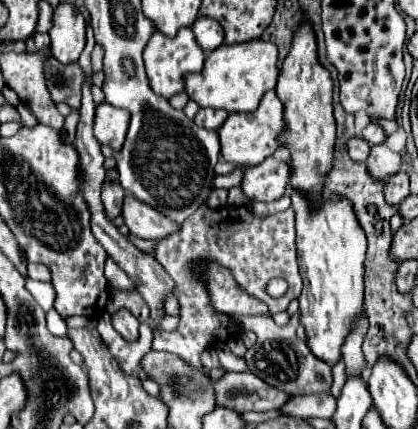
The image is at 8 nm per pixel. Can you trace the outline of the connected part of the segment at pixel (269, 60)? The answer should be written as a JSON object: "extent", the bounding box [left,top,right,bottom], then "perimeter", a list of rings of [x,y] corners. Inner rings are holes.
{"extent":[184,39,278,113],"perimeter":[[[256,39],[252,43],[238,43],[238,45],[220,45],[214,49],[200,73],[184,75],[184,91],[192,101],[200,107],[210,109],[224,109],[228,113],[252,113],[256,111],[262,95],[276,87],[278,81],[278,49],[276,45]]]}

